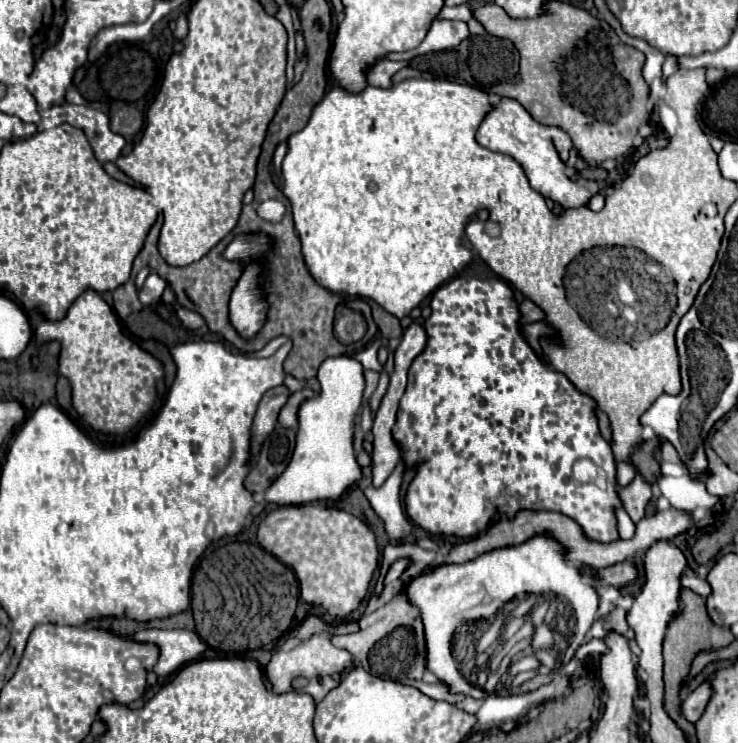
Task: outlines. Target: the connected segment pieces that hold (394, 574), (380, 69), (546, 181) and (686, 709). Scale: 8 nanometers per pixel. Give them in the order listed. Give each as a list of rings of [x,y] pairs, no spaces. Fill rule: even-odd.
[[[398,558],[398,560],[394,560],[392,564],[390,564],[390,568],[388,568],[388,572],[386,572],[386,578],[384,578],[384,584],[390,584],[390,582],[394,582],[394,580],[398,580],[408,568],[410,568],[410,560],[408,558]]]
[[[380,60],[368,74],[368,84],[378,86],[378,88],[392,88],[392,76],[400,70],[400,62],[390,62],[390,60]]]
[[[500,98],[502,102],[496,102],[494,108],[490,110],[490,114],[484,118],[484,122],[480,124],[478,132],[476,132],[476,142],[492,152],[502,152],[512,156],[516,162],[520,162],[520,166],[526,172],[526,178],[530,182],[530,186],[540,192],[544,198],[552,200],[554,204],[560,204],[562,208],[582,208],[588,204],[588,200],[592,198],[592,194],[588,192],[588,188],[576,184],[574,180],[570,180],[564,170],[564,162],[560,160],[548,128],[542,126],[540,122],[536,122],[516,100],[510,98]]]
[[[706,680],[706,682],[702,682],[696,690],[692,690],[692,692],[684,698],[684,702],[682,702],[682,712],[684,712],[686,720],[696,722],[696,720],[702,716],[702,712],[704,712],[704,708],[706,708],[706,704],[708,704],[710,698],[712,698],[712,684]]]

